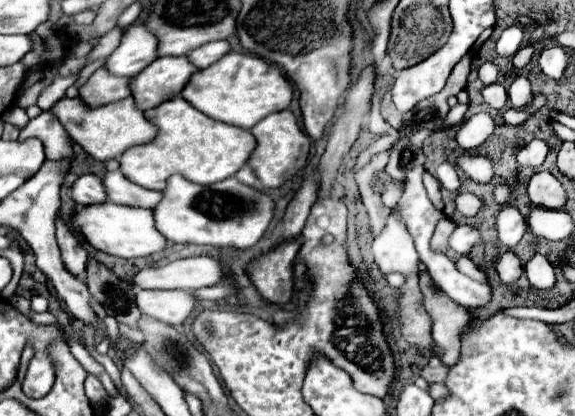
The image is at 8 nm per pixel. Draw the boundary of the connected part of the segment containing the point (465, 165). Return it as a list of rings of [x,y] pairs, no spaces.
[[[460,157],[458,159],[458,165],[478,183],[490,183],[492,179],[492,163],[486,159],[486,157]]]

